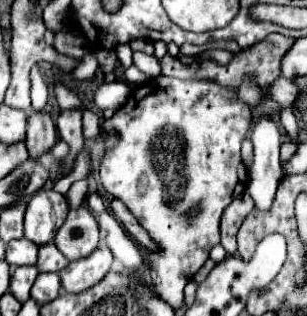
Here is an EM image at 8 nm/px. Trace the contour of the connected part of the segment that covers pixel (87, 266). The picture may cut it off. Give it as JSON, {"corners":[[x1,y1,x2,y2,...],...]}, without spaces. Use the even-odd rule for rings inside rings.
{"corners":[[107,247,95,249,89,257,81,261,71,261,61,273,61,287,67,293,83,293,97,285,111,269,113,255]]}

